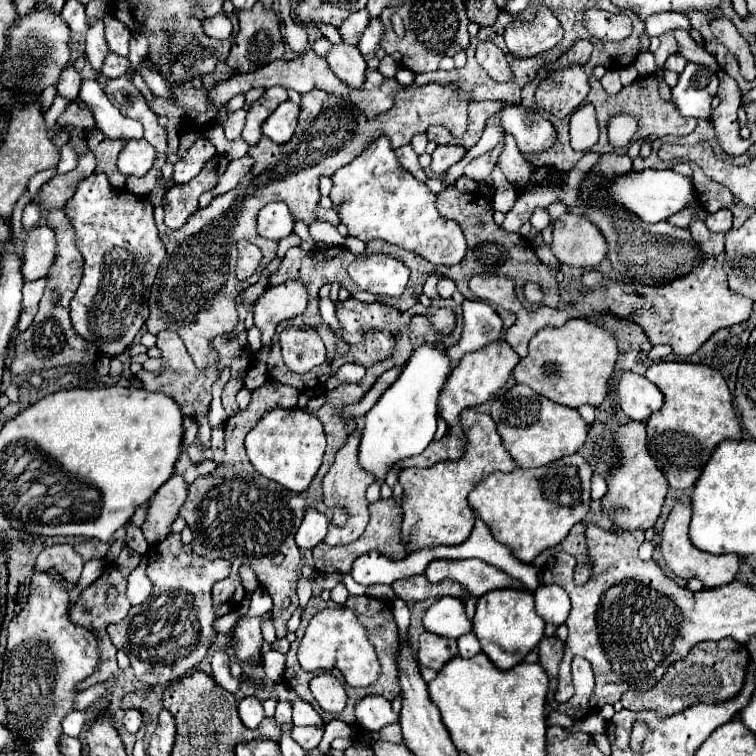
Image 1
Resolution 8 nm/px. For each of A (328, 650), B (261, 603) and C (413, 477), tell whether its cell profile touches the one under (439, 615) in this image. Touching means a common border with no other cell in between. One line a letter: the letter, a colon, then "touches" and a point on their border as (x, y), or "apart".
A: apart
B: apart
C: apart

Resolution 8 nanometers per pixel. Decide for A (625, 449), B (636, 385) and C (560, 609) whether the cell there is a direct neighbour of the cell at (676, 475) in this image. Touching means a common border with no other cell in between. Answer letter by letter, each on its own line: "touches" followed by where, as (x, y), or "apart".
A: touches (654, 458)
B: touches (660, 391)
C: apart

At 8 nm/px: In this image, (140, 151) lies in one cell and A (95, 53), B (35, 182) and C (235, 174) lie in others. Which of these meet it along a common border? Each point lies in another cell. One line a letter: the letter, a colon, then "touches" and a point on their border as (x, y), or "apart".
A: apart
B: apart
C: apart

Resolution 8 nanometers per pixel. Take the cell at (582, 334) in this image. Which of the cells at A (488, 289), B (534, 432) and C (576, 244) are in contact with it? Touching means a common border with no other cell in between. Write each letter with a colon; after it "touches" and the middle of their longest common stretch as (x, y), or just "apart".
A: touches (545, 327)
B: touches (546, 397)
C: apart

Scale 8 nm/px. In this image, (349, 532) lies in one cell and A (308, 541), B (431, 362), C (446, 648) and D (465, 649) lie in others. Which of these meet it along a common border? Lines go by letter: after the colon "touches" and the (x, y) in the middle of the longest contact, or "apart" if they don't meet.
A: touches (326, 532)
B: touches (357, 456)
C: apart
D: apart

